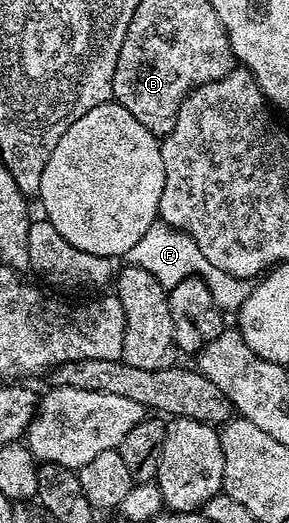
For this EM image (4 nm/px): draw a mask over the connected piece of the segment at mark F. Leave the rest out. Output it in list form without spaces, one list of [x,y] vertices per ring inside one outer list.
[[[161,220],[152,223],[148,232],[144,232],[144,236],[140,236],[140,240],[136,240],[136,245],[128,248],[124,258],[137,270],[143,270],[156,276],[158,283],[167,288],[180,284],[180,280],[188,280],[192,277],[202,278],[212,292],[212,300],[216,300],[218,309],[223,312],[239,311],[244,302],[248,300],[252,289],[251,283],[247,279],[237,278],[228,272],[220,272],[220,268],[216,268],[216,264],[208,264],[204,252],[200,252],[200,248],[196,248],[196,240],[192,240],[184,232],[174,230]]]

